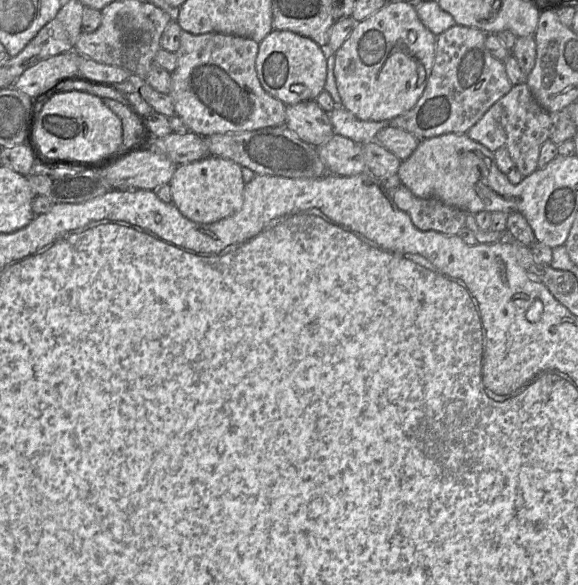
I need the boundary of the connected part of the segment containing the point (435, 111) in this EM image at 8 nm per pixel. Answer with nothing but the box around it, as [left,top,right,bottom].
[389,24,512,140]

